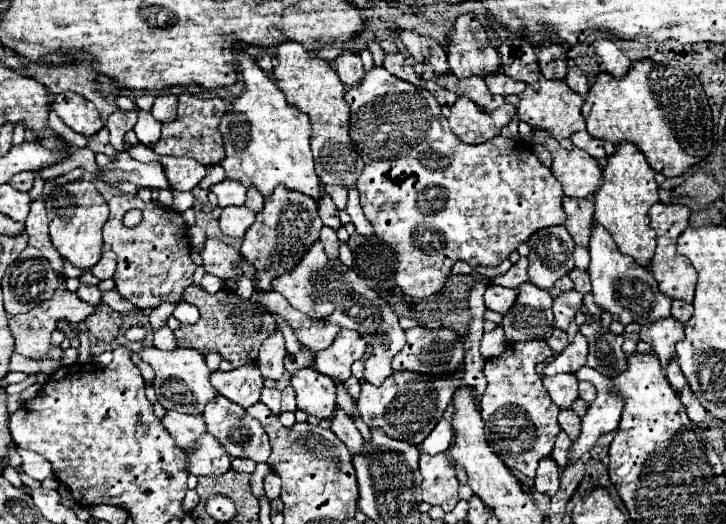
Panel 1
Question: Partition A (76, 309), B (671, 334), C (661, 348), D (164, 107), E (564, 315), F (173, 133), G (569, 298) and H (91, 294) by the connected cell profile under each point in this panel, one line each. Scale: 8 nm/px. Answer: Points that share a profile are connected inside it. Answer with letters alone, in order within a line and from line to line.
A
B C
D
E G
F
H

